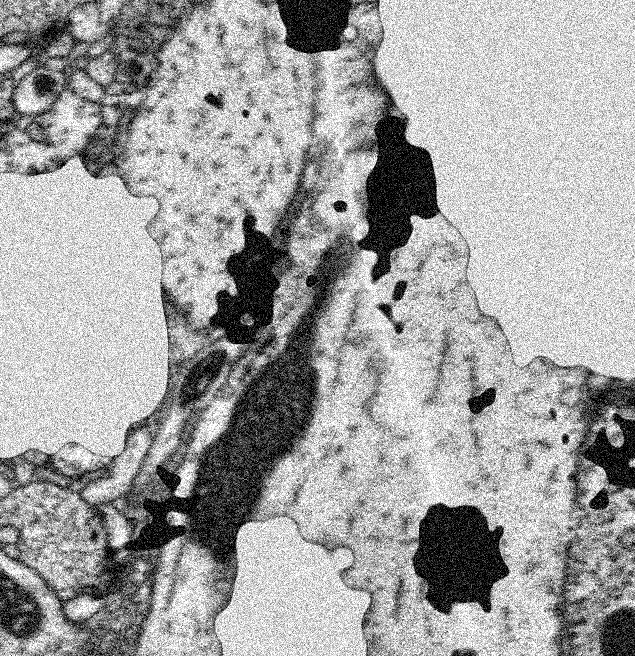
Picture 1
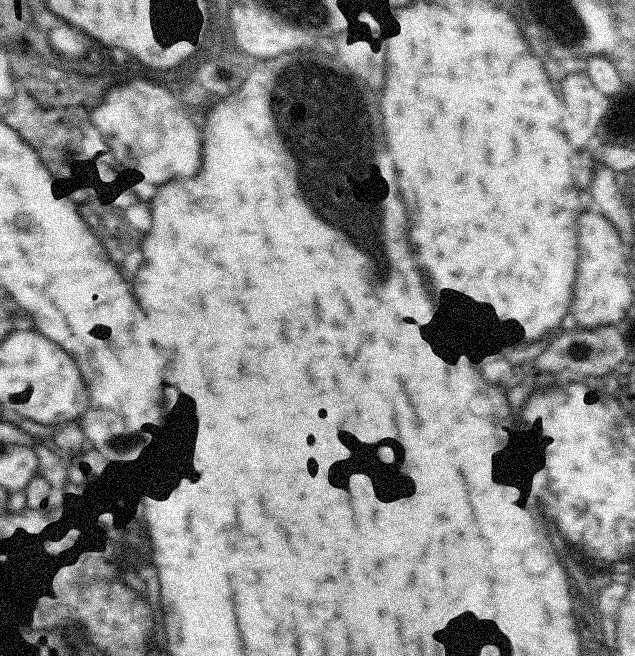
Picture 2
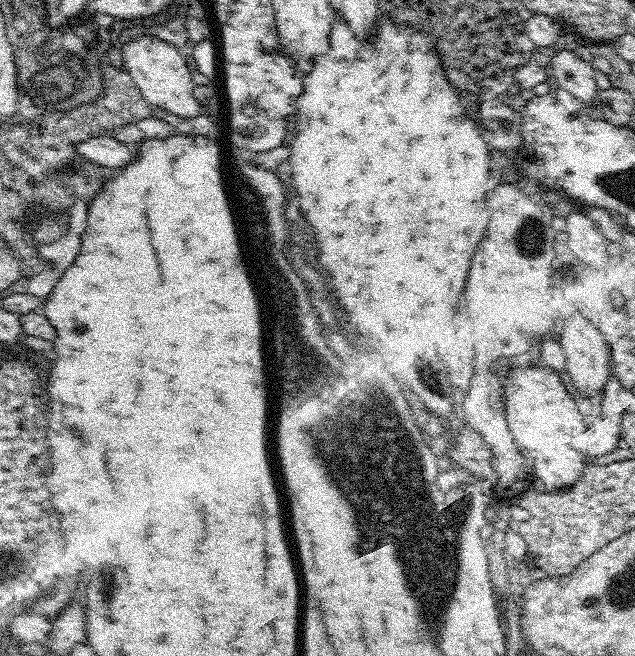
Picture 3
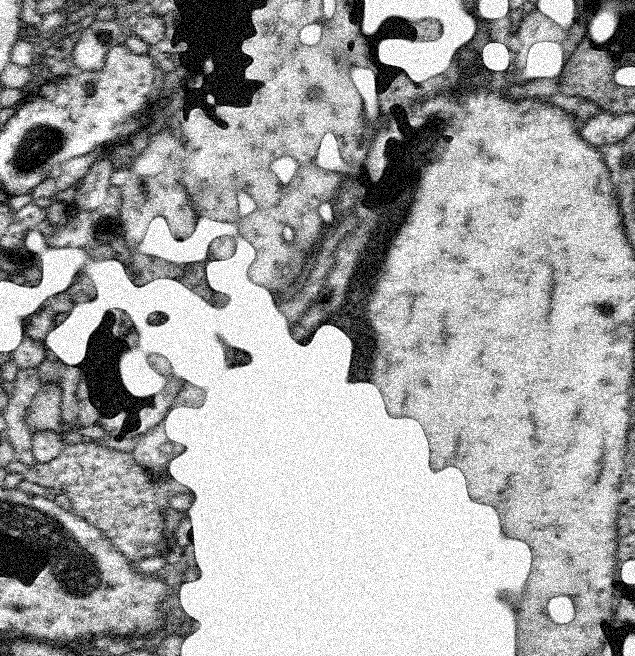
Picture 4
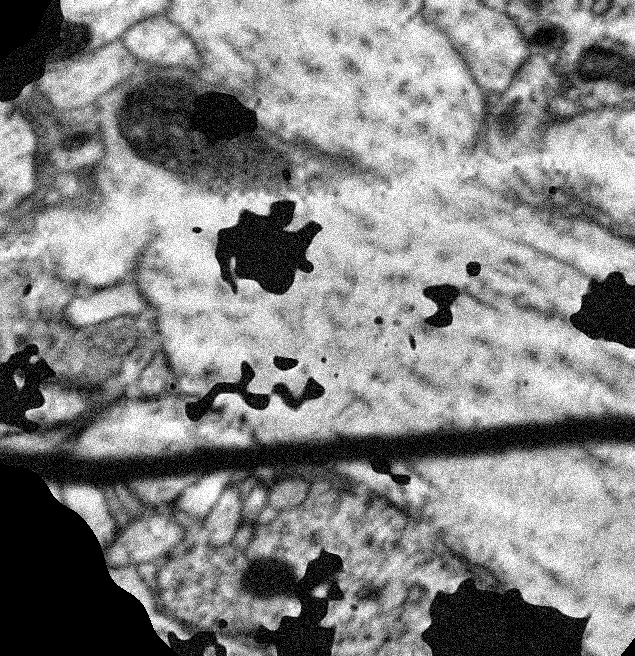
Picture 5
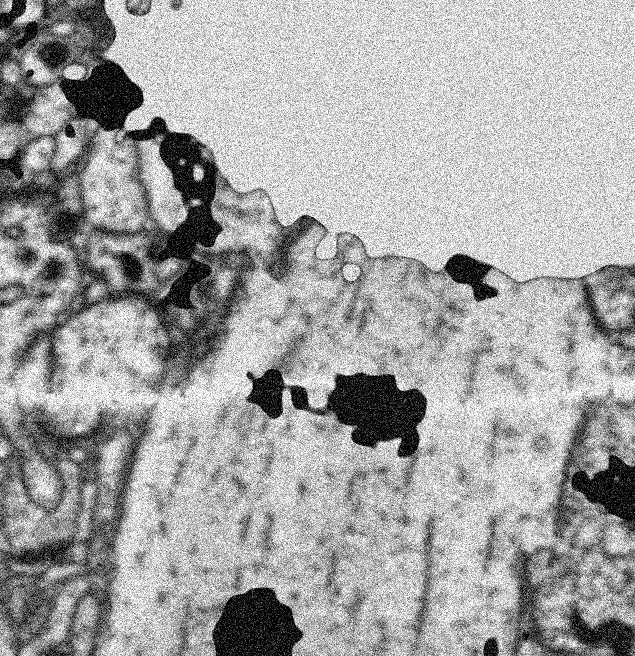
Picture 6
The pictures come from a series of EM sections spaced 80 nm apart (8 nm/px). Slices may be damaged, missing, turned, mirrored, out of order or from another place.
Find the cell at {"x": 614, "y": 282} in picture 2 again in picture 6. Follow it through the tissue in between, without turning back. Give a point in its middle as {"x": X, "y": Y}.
{"x": 114, "y": 201}

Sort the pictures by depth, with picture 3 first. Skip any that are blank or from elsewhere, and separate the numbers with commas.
3, 4, 1, 6, 5, 2

